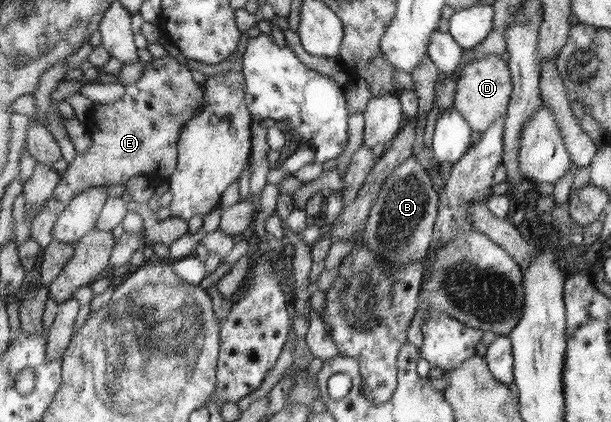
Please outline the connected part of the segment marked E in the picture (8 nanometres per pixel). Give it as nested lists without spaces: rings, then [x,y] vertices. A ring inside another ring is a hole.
[[[167,55],[164,58],[153,59],[144,68],[140,79],[136,83],[125,87],[124,94],[120,100],[110,104],[95,103],[90,112],[90,116],[94,120],[91,148],[86,152],[77,152],[72,163],[68,164],[66,171],[59,174],[60,181],[54,196],[47,202],[47,206],[42,208],[41,212],[36,213],[32,219],[31,238],[44,251],[54,241],[54,236],[52,236],[53,226],[58,220],[60,213],[77,194],[90,187],[126,184],[132,176],[138,176],[138,174],[150,179],[155,187],[170,181],[171,174],[177,167],[177,142],[180,131],[203,108],[203,102],[205,102],[205,88],[194,80],[187,66],[182,66],[172,56]]]

